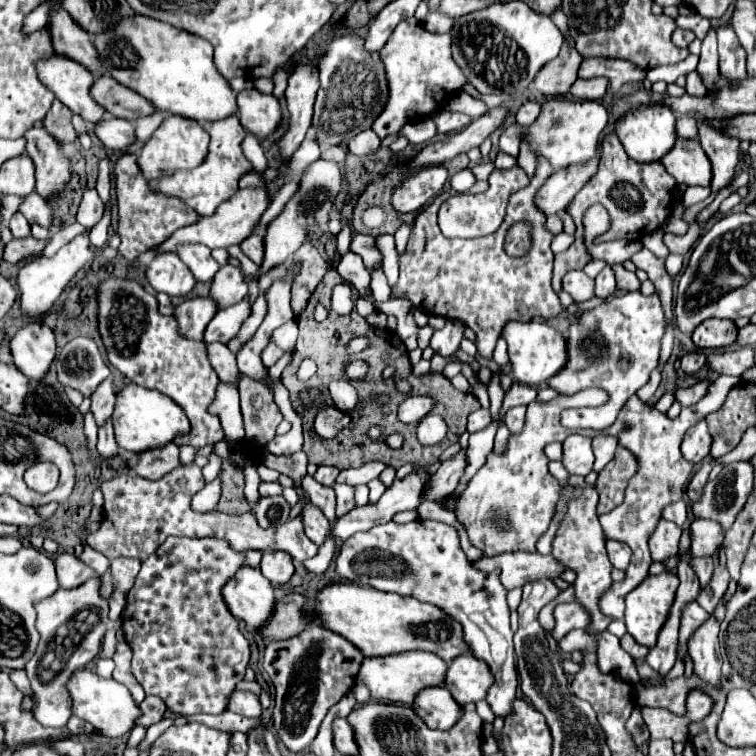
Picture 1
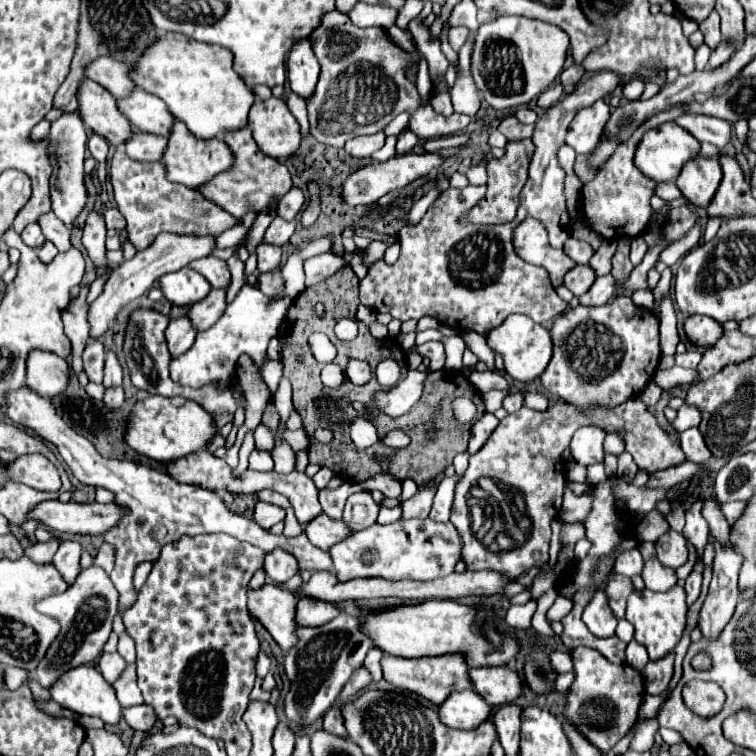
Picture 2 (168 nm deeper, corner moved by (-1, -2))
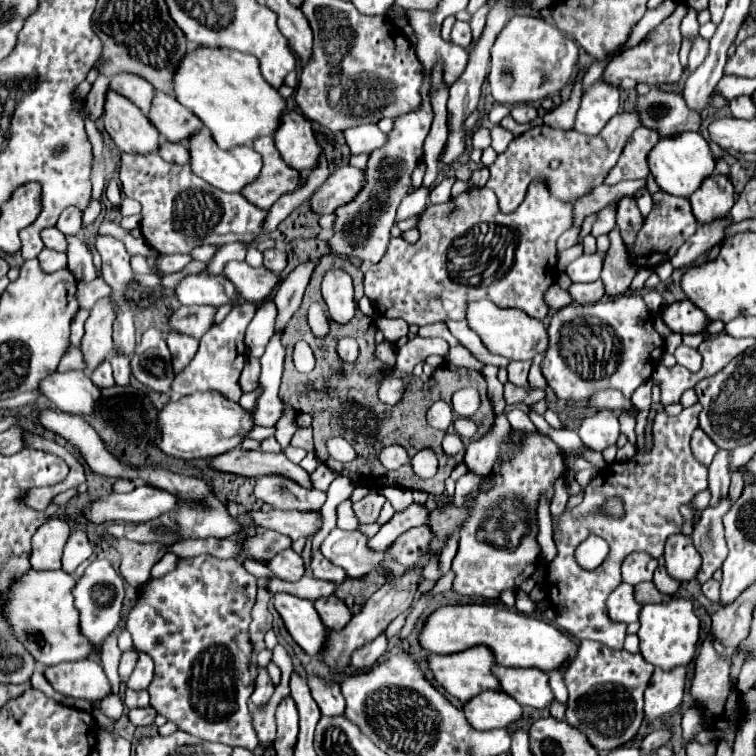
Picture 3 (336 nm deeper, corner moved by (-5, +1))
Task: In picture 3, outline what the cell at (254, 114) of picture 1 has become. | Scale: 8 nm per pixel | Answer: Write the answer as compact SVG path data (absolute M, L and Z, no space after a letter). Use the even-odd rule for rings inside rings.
M284 110L280 124L274 132L274 144L286 164L304 172L316 166L320 156L320 144L312 132L312 124L296 110Z

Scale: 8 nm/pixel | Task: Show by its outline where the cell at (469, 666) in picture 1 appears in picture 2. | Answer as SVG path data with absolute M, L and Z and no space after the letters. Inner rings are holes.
M510 667L470 669L470 679L474 683L474 689L494 707L502 707L516 701L526 687L518 671Z

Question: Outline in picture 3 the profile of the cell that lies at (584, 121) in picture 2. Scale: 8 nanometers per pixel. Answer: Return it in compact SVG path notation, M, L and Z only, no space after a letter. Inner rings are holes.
M596 82L584 90L574 130L578 130L580 134L596 136L618 110L620 110L618 88L610 88L608 84Z

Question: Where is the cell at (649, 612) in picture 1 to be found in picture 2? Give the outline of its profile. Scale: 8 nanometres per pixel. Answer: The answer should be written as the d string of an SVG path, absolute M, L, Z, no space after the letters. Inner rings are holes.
M680 585L672 587L666 593L656 593L656 591L644 589L644 591L634 591L630 595L626 619L634 625L634 629L636 629L634 639L646 647L650 661L658 661L674 651L674 647L682 639L682 633L686 627L686 609L688 609L686 595Z

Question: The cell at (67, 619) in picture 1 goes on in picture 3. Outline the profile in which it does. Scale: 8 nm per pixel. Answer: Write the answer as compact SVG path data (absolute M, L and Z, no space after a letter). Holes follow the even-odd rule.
M94 560L86 568L84 576L76 582L72 596L74 596L74 606L80 612L80 632L84 638L88 638L88 642L94 648L98 648L102 640L118 626L120 608L124 600L124 580L108 560Z

